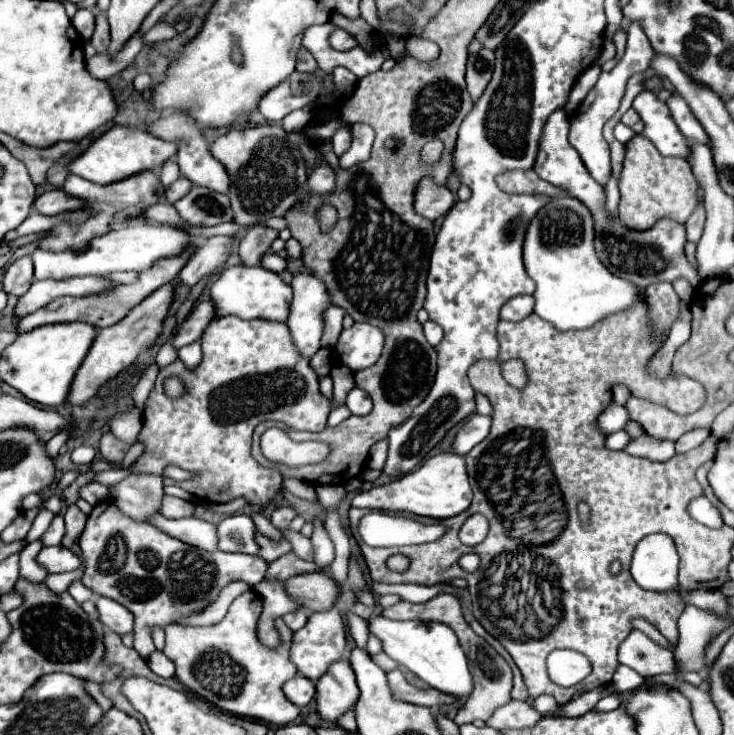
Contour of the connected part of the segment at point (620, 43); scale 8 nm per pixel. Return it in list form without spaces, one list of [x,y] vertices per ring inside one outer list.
[[[621,25],[621,29],[617,29],[617,33],[615,33],[615,37],[613,37],[613,43],[615,43],[616,47],[615,57],[618,61],[623,57],[626,49],[627,33],[625,33],[623,27],[625,27],[625,25]]]

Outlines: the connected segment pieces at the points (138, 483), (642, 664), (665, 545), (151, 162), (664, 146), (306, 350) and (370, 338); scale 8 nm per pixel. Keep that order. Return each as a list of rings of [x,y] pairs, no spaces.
[[[129,475],[111,485],[109,499],[131,519],[145,521],[159,511],[161,481],[159,475]]]
[[[633,629],[619,645],[619,663],[631,667],[645,679],[663,673],[675,673],[673,651],[657,645],[637,629]]]
[[[657,533],[647,535],[639,541],[633,561],[631,575],[639,587],[649,591],[679,591],[677,583],[679,557],[669,537]]]
[[[113,125],[109,131],[105,131],[101,137],[97,137],[79,157],[75,157],[69,163],[69,171],[75,175],[81,175],[83,179],[89,179],[99,185],[107,185],[119,179],[125,179],[129,175],[135,175],[145,169],[153,169],[161,165],[163,161],[175,157],[177,143],[175,141],[163,141],[159,137],[153,137],[139,127],[125,127],[125,125]]]
[[[643,91],[641,95],[637,95],[633,101],[633,109],[641,115],[645,123],[643,135],[651,139],[663,155],[689,155],[687,139],[677,129],[669,113],[669,107],[663,101],[659,101],[653,91]]]
[[[297,273],[293,279],[293,301],[289,307],[287,327],[293,335],[297,351],[311,359],[321,347],[323,333],[323,309],[329,307],[329,297],[323,281],[311,273]]]
[[[353,323],[349,329],[343,329],[339,335],[339,341],[335,345],[339,363],[349,367],[351,371],[361,371],[361,369],[375,365],[381,355],[381,349],[383,349],[383,333],[369,323]]]

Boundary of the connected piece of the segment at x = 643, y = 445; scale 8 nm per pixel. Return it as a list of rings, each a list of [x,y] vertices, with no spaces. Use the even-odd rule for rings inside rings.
[[[647,433],[631,439],[629,445],[625,447],[625,451],[629,455],[647,457],[651,461],[669,461],[675,455],[673,441],[671,439],[657,439],[657,437],[651,437]],[[629,445],[633,445],[633,449]]]

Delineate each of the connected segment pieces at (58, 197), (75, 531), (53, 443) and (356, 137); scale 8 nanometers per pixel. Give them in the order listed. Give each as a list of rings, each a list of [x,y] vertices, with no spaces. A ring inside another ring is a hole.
[[[51,189],[35,199],[35,209],[43,215],[57,215],[63,211],[83,209],[83,205],[83,201],[79,201],[73,195],[67,195],[63,189]]]
[[[69,505],[67,513],[63,517],[65,517],[65,537],[63,537],[63,545],[69,547],[69,549],[73,549],[77,555],[81,555],[77,541],[79,541],[79,535],[81,535],[81,531],[85,527],[88,516],[77,505]]]
[[[57,433],[57,437],[49,439],[49,441],[47,441],[47,445],[45,445],[45,451],[49,453],[49,457],[53,457],[53,459],[55,459],[55,457],[59,455],[61,445],[63,445],[67,439],[71,439],[71,435],[69,435],[69,433]]]
[[[353,123],[349,129],[351,129],[351,147],[339,157],[339,165],[343,169],[347,169],[359,161],[365,161],[371,153],[371,145],[375,139],[375,131],[369,125]]]

